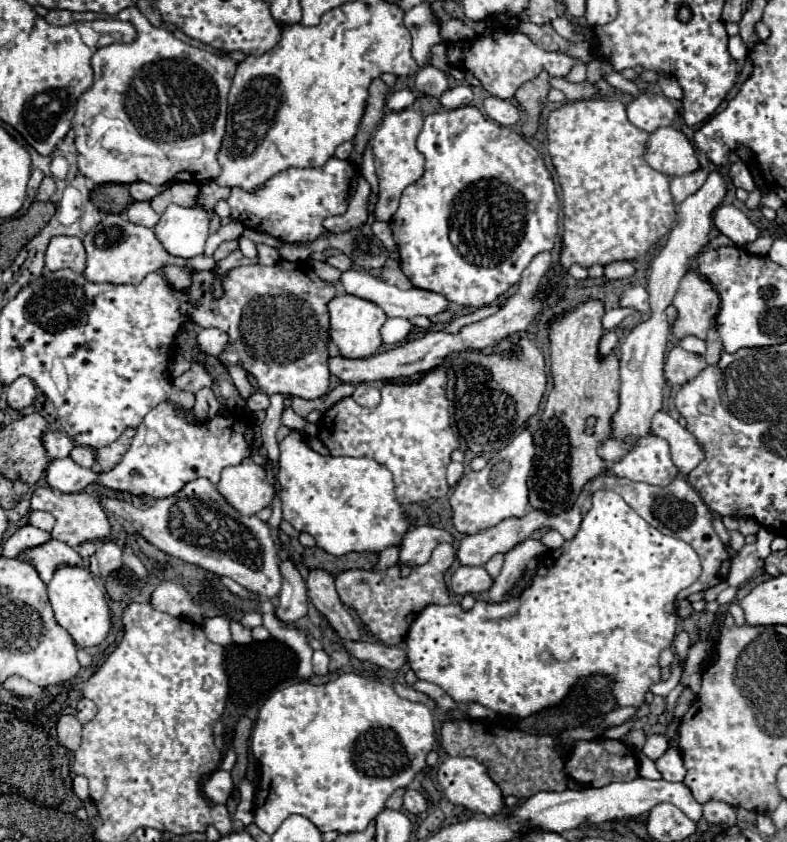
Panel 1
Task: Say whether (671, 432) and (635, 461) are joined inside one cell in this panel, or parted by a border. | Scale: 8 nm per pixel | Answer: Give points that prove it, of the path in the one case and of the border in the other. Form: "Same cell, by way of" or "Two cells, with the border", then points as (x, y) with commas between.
Two cells, with the border (650, 434), (665, 439), (669, 444), (671, 459), (681, 475)

